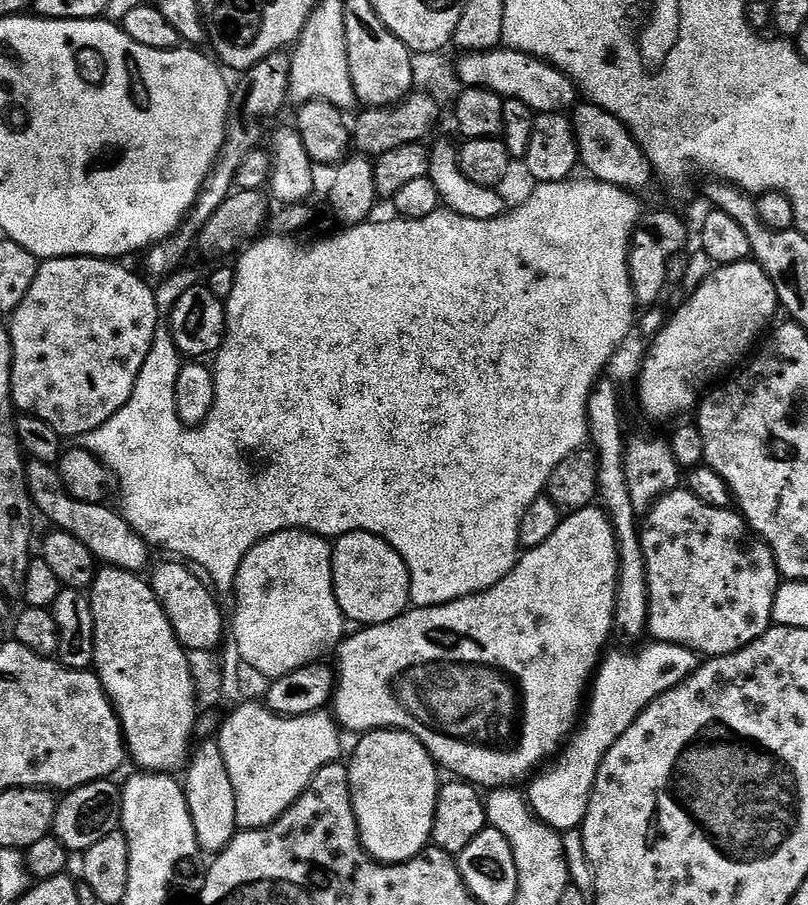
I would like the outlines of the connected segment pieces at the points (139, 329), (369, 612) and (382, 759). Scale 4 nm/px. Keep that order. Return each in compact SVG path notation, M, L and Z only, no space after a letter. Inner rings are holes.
M59 256L56 260L45 260L41 263L38 274L34 278L34 286L30 286L26 298L22 298L16 311L11 313L13 390L10 393L10 399L17 404L15 407L21 413L36 416L42 422L54 426L54 430L61 438L68 438L68 436L82 438L86 433L94 431L95 428L102 427L111 416L118 414L118 410L122 410L122 406L126 406L130 394L136 391L136 383L144 371L146 358L153 355L152 343L156 340L156 327L160 324L160 308L156 305L156 296L152 293L151 286L147 284L149 281L143 275L141 275L142 277L135 276L130 269L123 268L120 264L123 263L98 256Z
M351 532L335 537L332 581L338 606L356 626L385 624L409 611L412 595L406 562L385 540L369 532Z
M377 730L359 737L348 765L348 789L364 849L381 864L404 864L429 847L436 817L436 799L442 783L438 765L418 738L399 730Z

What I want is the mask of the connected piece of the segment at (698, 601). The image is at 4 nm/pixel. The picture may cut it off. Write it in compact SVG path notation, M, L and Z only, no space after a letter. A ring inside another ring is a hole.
M677 490L664 496L652 508L652 513L646 518L646 527L642 532L642 543L648 571L648 630L653 641L661 644L676 644L678 647L688 648L701 657L711 658L742 650L750 642L757 640L763 632L773 627L772 611L775 608L776 592L782 583L780 567L777 566L774 554L768 549L767 544L759 538L754 538L748 527L748 521L740 515L739 511L706 506L706 502L699 500L691 490Z

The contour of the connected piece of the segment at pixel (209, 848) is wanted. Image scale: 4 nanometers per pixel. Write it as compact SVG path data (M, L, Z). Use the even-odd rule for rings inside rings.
M205 739L200 745L200 749L197 747L191 753L190 763L186 768L188 780L183 781L184 796L188 799L190 818L194 822L201 853L219 854L228 847L238 831L234 782L230 782L226 758L222 758L219 743L215 739Z

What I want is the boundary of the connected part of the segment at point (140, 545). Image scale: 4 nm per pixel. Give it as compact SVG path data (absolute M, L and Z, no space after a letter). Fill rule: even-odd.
M33 461L27 465L27 469L28 484L35 509L44 515L51 525L78 538L90 550L92 556L103 565L137 574L143 573L149 567L148 560L152 554L150 546L125 522L119 511L108 508L109 505L105 503L78 502L63 490L59 471L53 465Z

